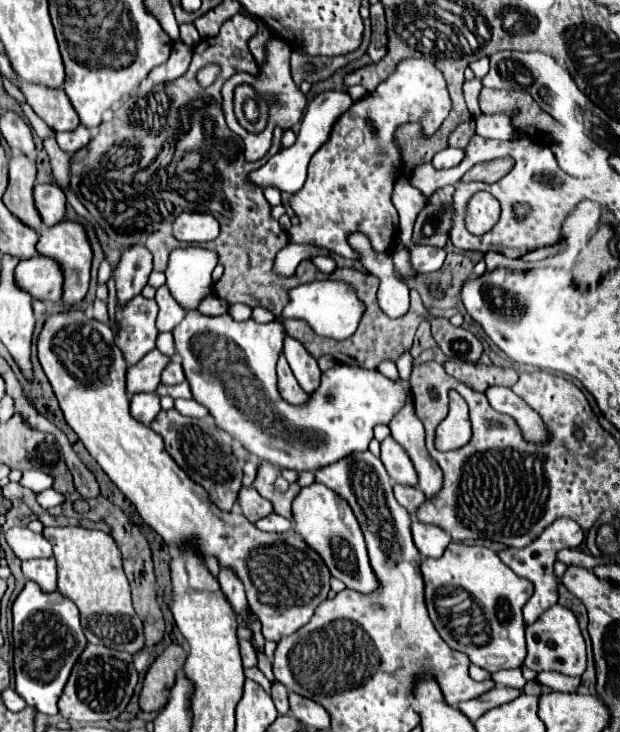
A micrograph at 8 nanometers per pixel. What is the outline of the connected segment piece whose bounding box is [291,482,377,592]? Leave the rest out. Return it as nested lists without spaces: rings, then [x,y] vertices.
[[[311,484],[301,488],[297,494],[297,500],[291,504],[293,508],[293,530],[313,548],[329,568],[331,576],[345,582],[347,588],[357,592],[373,592],[377,588],[377,578],[373,576],[365,538],[361,532],[361,526],[357,524],[357,518],[353,516],[353,510],[341,496],[337,496],[333,490],[325,488],[323,484]]]

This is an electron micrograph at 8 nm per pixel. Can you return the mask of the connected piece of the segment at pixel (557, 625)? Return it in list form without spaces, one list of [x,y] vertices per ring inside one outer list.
[[[555,604],[547,612],[543,612],[535,624],[527,626],[527,658],[525,666],[535,672],[561,672],[565,676],[581,676],[585,672],[585,640],[581,636],[575,614]]]

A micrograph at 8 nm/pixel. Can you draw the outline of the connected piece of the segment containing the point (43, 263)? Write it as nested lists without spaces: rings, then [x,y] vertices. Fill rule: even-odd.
[[[33,256],[17,264],[15,284],[23,292],[29,292],[35,300],[59,302],[63,274],[61,268],[55,264],[55,260],[45,256]]]

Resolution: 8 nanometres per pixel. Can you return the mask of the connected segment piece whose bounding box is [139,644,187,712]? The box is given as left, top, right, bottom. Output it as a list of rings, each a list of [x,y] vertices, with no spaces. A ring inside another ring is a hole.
[[[171,644],[169,648],[163,650],[163,654],[159,654],[153,660],[151,668],[145,674],[143,688],[139,694],[141,710],[157,712],[165,706],[169,690],[175,684],[175,676],[183,668],[185,658],[187,658],[185,650],[179,644]]]

